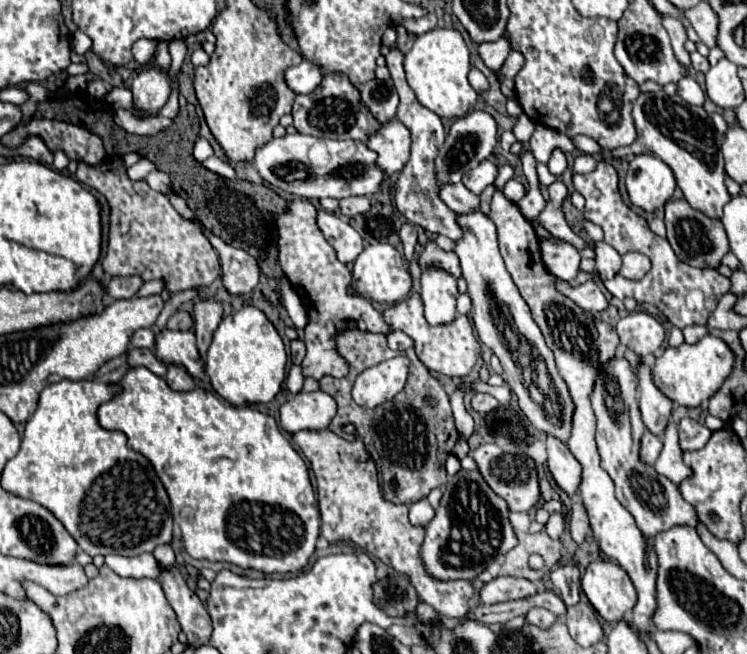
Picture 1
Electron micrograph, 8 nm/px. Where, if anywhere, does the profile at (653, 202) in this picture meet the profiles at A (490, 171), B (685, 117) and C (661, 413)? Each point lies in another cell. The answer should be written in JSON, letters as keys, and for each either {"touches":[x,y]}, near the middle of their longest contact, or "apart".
{"A":"apart","B":{"touches":[658,158]},"C":"apart"}

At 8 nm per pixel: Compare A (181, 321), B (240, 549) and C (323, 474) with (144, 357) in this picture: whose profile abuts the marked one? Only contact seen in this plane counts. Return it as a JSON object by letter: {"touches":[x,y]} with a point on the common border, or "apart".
{"A":"apart","B":{"touches":[146,368]},"C":"apart"}

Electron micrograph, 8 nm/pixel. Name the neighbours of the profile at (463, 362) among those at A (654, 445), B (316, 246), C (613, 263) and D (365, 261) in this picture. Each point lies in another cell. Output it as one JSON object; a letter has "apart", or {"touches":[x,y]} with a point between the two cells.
{"A":"apart","B":{"touches":[396,330]},"C":"apart","D":{"touches":[397,302]}}

